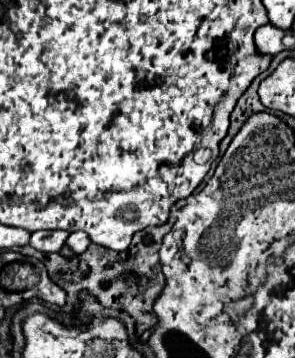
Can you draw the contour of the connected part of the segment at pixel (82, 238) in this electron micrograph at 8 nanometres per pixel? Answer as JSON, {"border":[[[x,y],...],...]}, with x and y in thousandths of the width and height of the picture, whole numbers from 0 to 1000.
{"border":[[[244,648],[224,682],[231,682],[258,709],[278,709],[278,704],[312,682],[312,670],[305,670],[305,659],[298,659],[292,648]]]}

